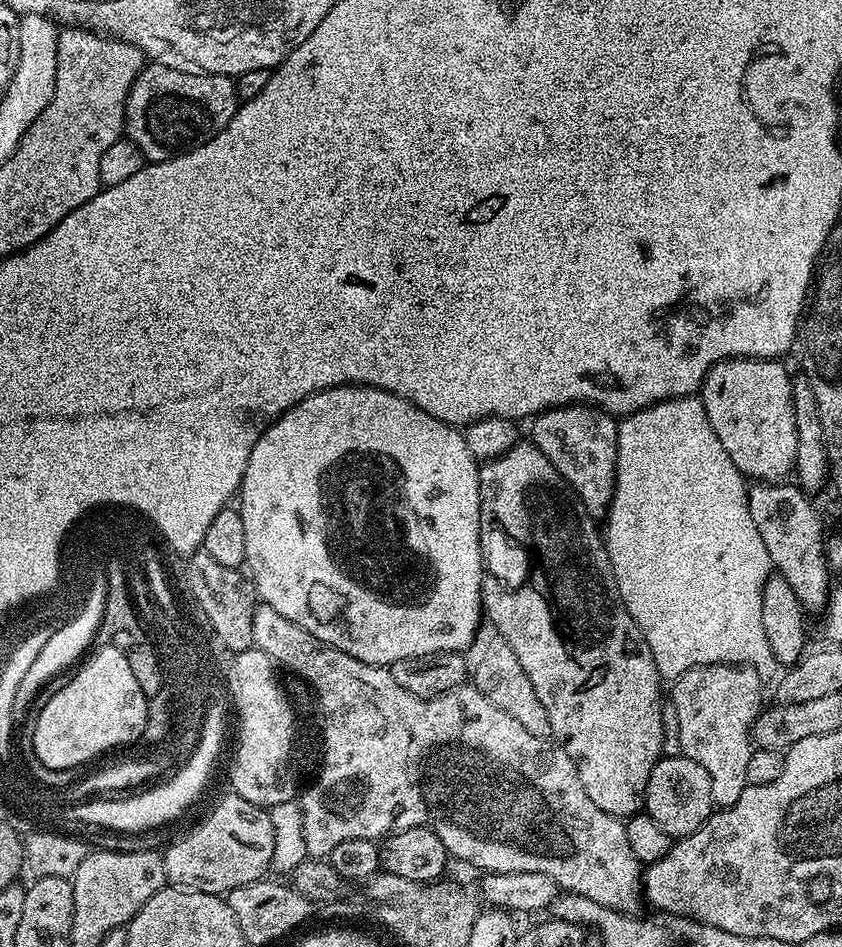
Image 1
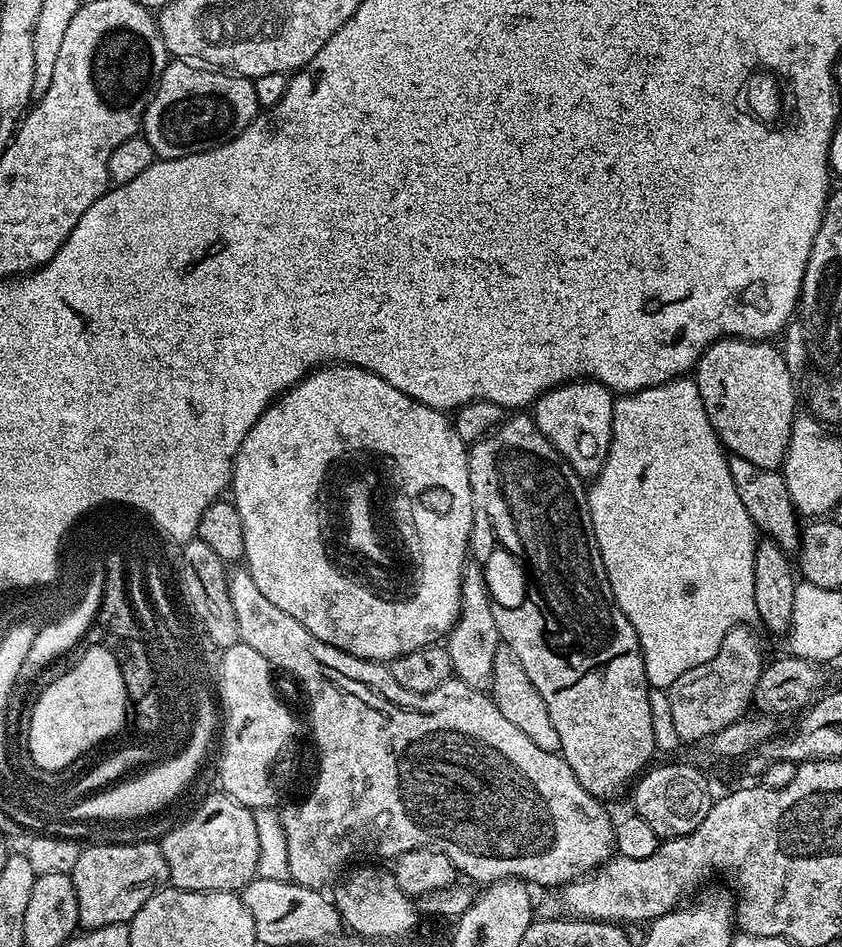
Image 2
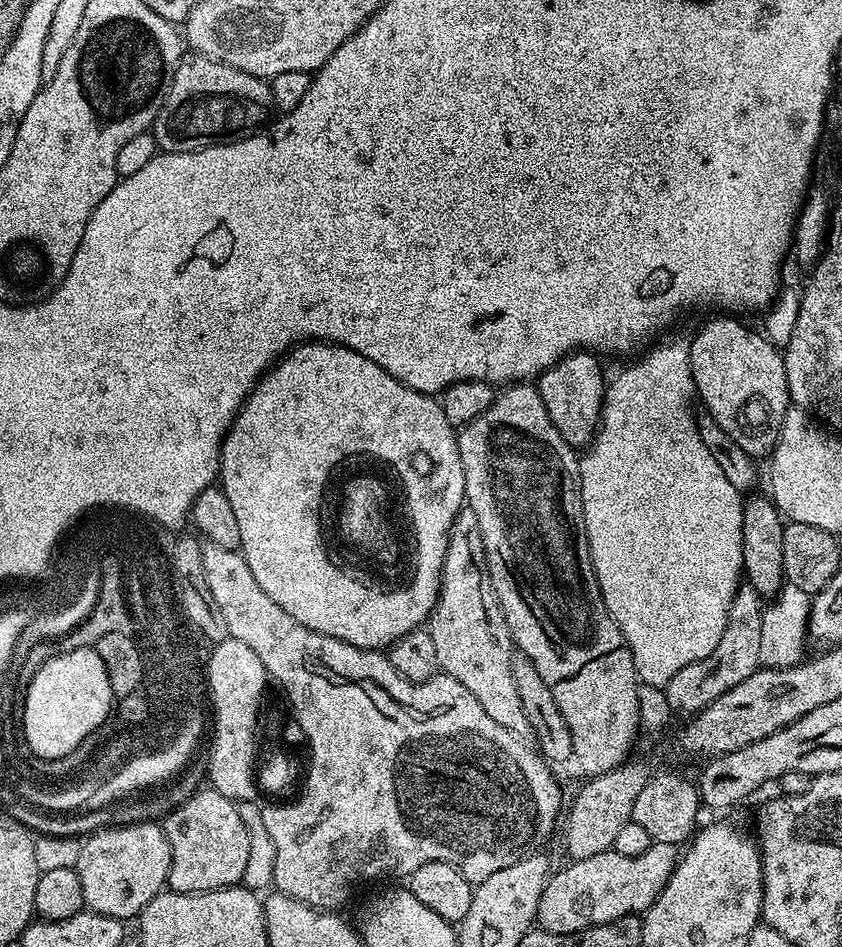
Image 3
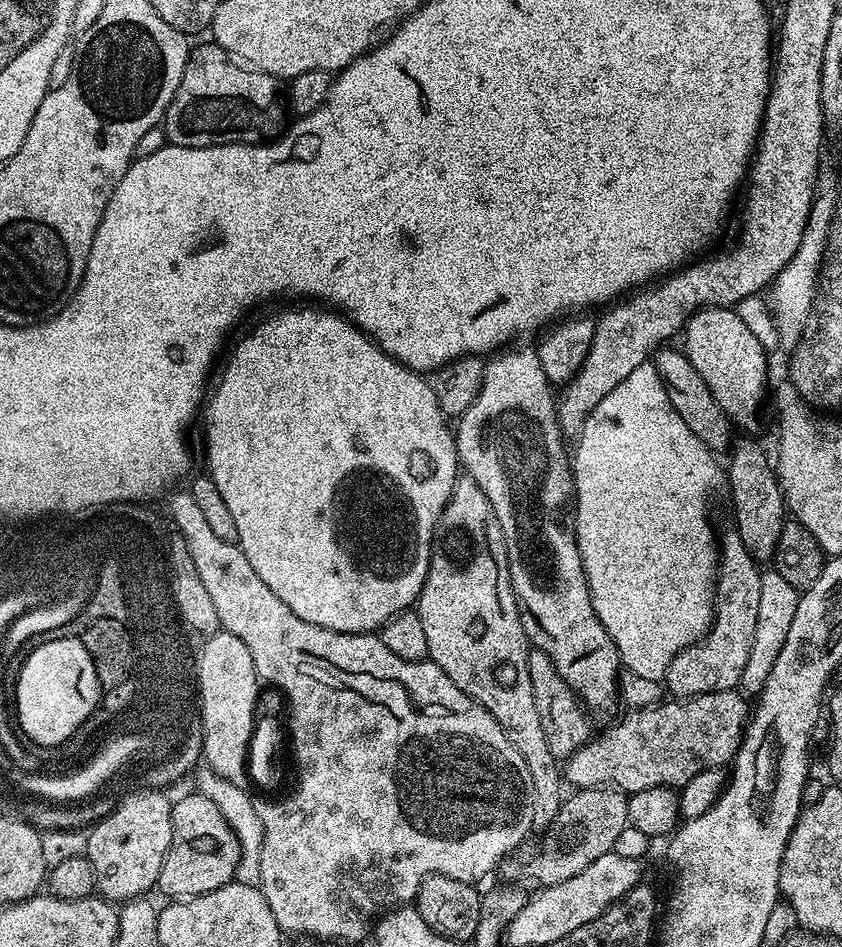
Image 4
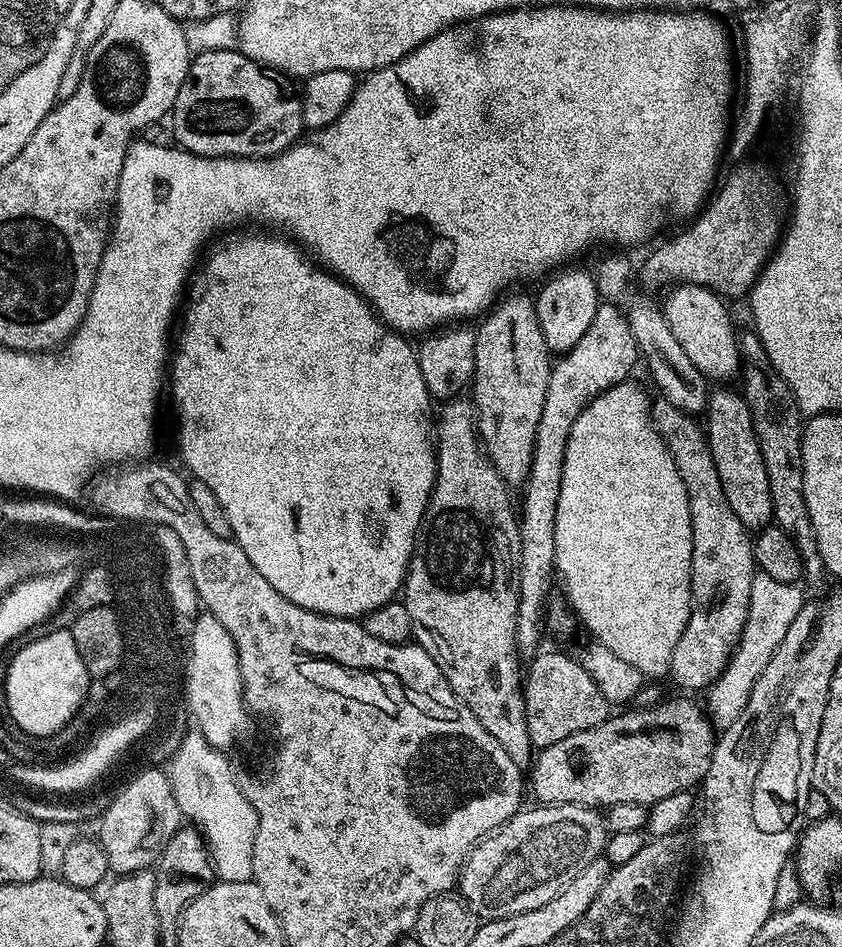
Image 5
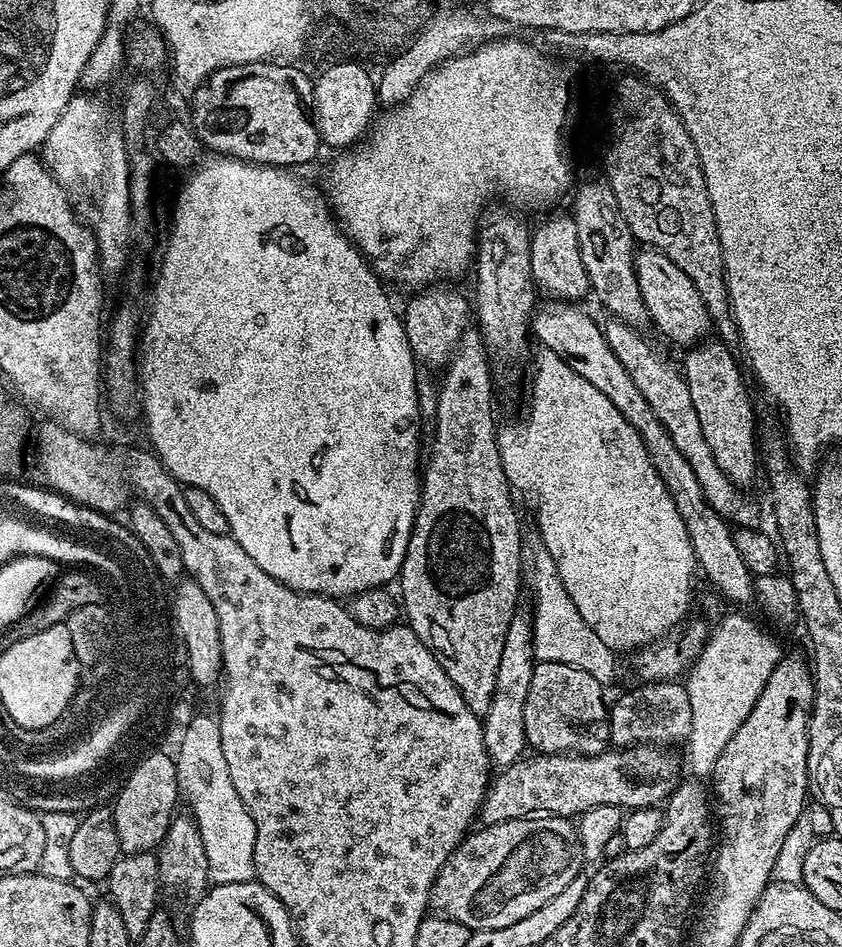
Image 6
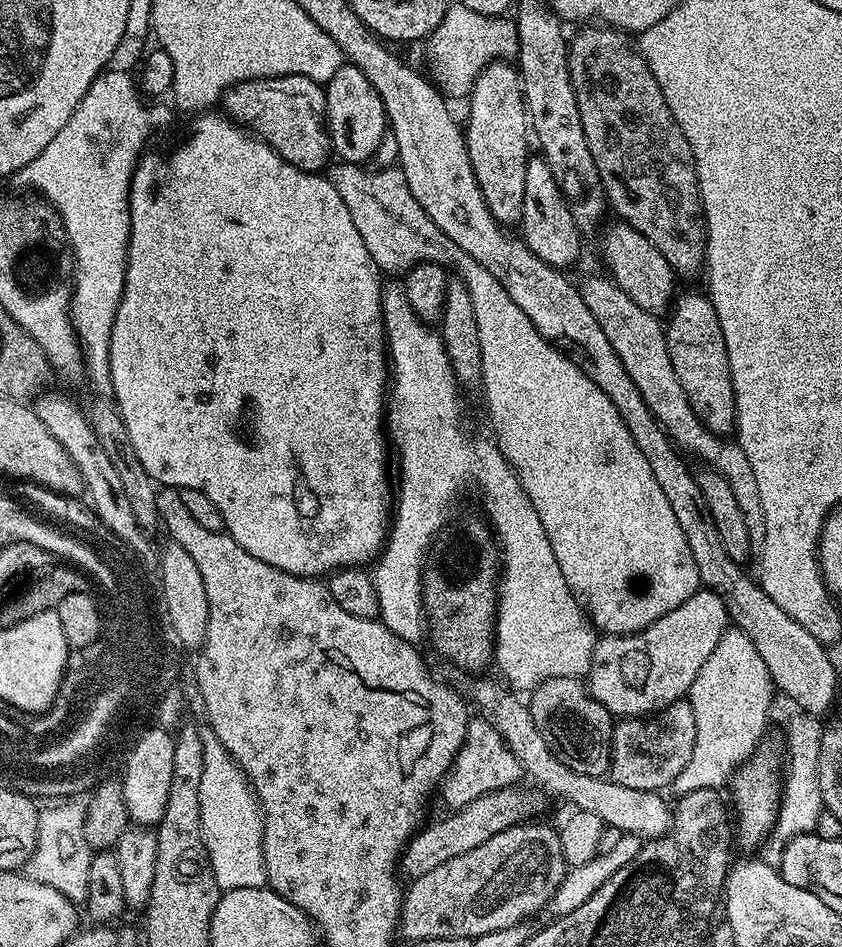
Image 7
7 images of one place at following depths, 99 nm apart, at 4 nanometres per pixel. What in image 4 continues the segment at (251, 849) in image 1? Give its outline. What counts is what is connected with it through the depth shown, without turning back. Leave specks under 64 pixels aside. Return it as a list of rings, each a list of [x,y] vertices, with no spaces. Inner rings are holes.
[[[199,790],[178,799],[172,805],[172,841],[156,883],[168,898],[204,896],[233,883],[240,848],[222,814]]]

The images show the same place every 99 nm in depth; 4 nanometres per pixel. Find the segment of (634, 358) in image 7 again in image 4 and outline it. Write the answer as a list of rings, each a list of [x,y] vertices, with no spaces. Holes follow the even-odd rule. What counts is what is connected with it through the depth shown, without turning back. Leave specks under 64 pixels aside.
[[[728,530],[725,536],[718,540],[718,563],[716,565],[716,599],[712,609],[712,627],[707,634],[697,642],[682,650],[670,662],[663,683],[672,691],[676,698],[701,696],[711,692],[730,692],[739,685],[742,674],[746,670],[746,662],[750,662],[750,650],[754,650],[754,630],[758,626],[758,602],[761,593],[761,565],[752,557],[750,550],[742,546],[742,538],[734,530]]]

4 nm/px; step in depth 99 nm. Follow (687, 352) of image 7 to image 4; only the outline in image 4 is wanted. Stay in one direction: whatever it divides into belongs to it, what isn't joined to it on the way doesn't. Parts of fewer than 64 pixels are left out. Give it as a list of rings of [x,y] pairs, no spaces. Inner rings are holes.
[[[744,438],[731,445],[730,455],[726,460],[726,488],[732,495],[732,516],[736,519],[734,531],[742,538],[742,546],[750,550],[757,562],[771,561],[776,555],[778,534],[786,522],[784,495],[776,477],[773,461],[764,453],[756,438]]]

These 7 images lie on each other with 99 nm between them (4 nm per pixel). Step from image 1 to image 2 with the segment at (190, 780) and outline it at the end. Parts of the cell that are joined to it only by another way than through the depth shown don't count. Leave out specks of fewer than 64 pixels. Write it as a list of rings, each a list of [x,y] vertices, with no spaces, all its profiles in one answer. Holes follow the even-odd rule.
[[[204,700],[200,704],[200,719],[201,725],[199,727],[199,738],[193,744],[188,745],[188,751],[180,756],[177,760],[172,760],[171,764],[164,764],[162,768],[156,768],[155,771],[145,769],[139,771],[136,777],[124,778],[111,786],[102,789],[98,792],[98,797],[94,800],[88,800],[86,804],[80,805],[75,810],[75,816],[80,819],[83,816],[93,816],[95,820],[114,820],[117,822],[133,822],[132,820],[139,821],[146,816],[154,816],[163,813],[164,809],[169,807],[173,802],[179,801],[185,795],[184,787],[191,785],[197,779],[198,773],[196,771],[200,768],[200,763],[204,760],[204,755],[208,752],[208,743],[212,740],[212,731],[217,731],[218,728],[218,704],[208,704],[208,700]]]

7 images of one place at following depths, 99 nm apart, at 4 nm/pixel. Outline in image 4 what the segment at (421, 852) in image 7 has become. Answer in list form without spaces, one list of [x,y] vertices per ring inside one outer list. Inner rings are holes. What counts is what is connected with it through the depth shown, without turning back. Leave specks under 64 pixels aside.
[[[740,690],[730,692],[711,692],[701,696],[672,698],[661,702],[655,708],[637,708],[625,711],[625,716],[617,724],[612,724],[604,733],[593,735],[572,756],[567,757],[562,768],[562,776],[573,789],[582,788],[615,788],[625,794],[651,788],[670,788],[679,790],[684,787],[694,774],[702,770],[724,768],[736,755],[740,743],[744,741],[744,728],[748,725],[750,704],[747,704],[745,693]]]

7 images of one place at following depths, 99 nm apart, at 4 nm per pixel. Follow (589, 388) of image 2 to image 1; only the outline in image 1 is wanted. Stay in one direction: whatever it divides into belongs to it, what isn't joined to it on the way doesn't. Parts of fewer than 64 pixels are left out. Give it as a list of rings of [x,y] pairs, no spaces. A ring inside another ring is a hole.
[[[563,404],[560,408],[549,408],[531,421],[532,436],[530,442],[550,458],[550,466],[562,474],[562,478],[572,487],[573,494],[582,502],[582,506],[593,518],[600,518],[608,511],[612,495],[616,489],[616,430],[617,417],[611,412],[603,412],[591,404]]]

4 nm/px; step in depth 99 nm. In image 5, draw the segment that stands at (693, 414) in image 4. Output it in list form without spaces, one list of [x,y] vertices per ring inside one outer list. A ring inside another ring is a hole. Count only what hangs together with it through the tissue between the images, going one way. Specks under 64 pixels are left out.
[[[608,256],[605,260],[597,262],[594,275],[601,301],[615,304],[627,316],[630,334],[636,340],[636,347],[643,363],[644,360],[648,363],[648,372],[652,375],[653,382],[660,387],[659,395],[674,406],[678,406],[678,410],[689,414],[703,413],[708,407],[709,381],[698,370],[698,366],[694,366],[694,362],[686,358],[682,346],[670,331],[661,305],[654,304],[650,299],[636,292],[634,264],[632,268],[631,262],[624,256]]]

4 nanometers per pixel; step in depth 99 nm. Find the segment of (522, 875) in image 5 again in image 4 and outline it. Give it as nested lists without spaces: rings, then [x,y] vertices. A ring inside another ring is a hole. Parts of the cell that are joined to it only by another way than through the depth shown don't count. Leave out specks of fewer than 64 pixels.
[[[607,786],[602,788],[582,788],[571,793],[560,805],[556,820],[543,833],[540,845],[532,852],[532,857],[524,864],[524,872],[532,880],[537,880],[537,885],[547,886],[566,882],[566,878],[574,878],[574,874],[582,874],[594,858],[602,858],[602,854],[611,852],[614,841],[622,830],[629,827],[628,814],[626,811],[625,793]]]

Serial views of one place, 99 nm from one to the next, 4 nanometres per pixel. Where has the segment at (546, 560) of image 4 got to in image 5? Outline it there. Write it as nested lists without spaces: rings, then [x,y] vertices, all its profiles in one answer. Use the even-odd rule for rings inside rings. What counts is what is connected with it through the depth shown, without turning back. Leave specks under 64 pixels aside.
[[[531,295],[512,296],[509,300],[503,300],[501,299],[479,321],[480,328],[475,329],[476,373],[472,376],[470,394],[474,399],[476,409],[476,435],[484,446],[485,454],[505,482],[512,486],[515,484],[520,486],[528,479],[528,471],[532,466],[532,455],[536,446],[539,422],[542,418],[542,406],[546,402],[546,390],[552,373],[552,364],[546,338],[542,334],[542,326],[538,326],[533,297]]]

